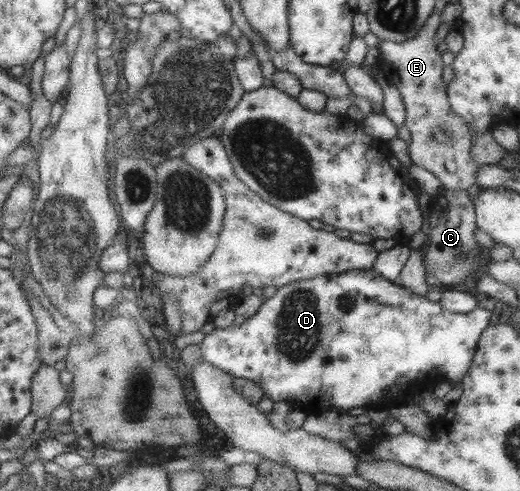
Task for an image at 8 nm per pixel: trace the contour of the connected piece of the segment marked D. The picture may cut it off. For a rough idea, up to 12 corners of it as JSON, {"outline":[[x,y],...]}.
{"outline":[[372,268],[287,282],[201,358],[303,412],[463,378],[491,313]]}

